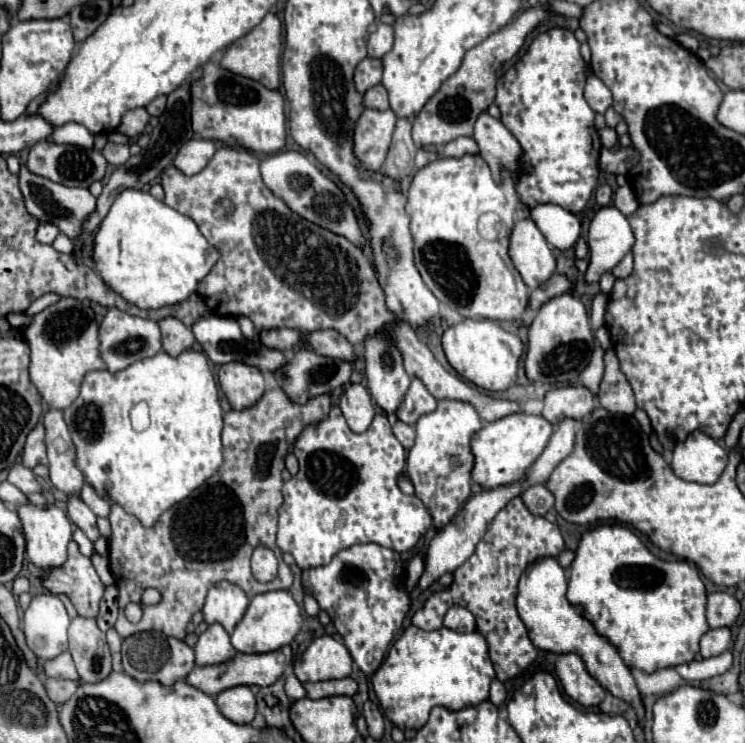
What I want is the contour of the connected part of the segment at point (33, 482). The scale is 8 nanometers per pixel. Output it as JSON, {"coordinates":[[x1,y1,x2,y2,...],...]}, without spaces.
{"coordinates":[[16,463,16,465,8,471,8,481,10,481,12,485,16,485,20,491,24,491,26,495,30,495,30,493,40,493,40,483,38,483,38,479,36,479,34,473,32,473,28,467,24,467,22,463]]}

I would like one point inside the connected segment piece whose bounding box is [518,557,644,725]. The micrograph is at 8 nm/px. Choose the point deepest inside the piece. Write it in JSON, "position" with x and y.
{"position":[554,624]}

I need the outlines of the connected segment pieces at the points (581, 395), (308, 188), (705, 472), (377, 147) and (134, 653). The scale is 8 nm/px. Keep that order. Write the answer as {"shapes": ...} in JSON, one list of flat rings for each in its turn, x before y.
{"shapes":[[[570,385,570,387,556,387,546,393,542,417,548,419,552,425,558,425,568,417,584,419,592,411,594,411,592,391,586,389,584,385]],[[282,151,278,155,266,157,260,163,260,173,262,173,264,185,278,199,282,199,294,213,298,213,300,217,304,217,328,231,334,231,338,235,344,235,346,239,352,239,352,243,356,243,358,247,364,247,366,239,356,223,356,215,354,215,352,207,346,203,342,191,326,175,322,175,320,169,306,159,306,155,302,155,298,151]],[[694,431,686,441,676,445,672,471,684,481,710,485,718,481,726,463,728,451,702,431]],[[366,109,356,123,354,151,360,163,372,171,380,171,390,147,390,139,396,127,396,115,392,109,378,111]],[[144,631,124,639,122,663,124,663,124,671,134,679,140,681,156,679,164,685,172,685,180,679,186,679,186,675,194,669,194,649,176,637,168,637,158,631]]]}

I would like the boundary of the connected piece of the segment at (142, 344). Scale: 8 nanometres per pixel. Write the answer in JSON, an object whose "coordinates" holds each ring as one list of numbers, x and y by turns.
{"coordinates":[[116,307,108,309,108,313,104,315,104,319,100,323,100,351,104,355,104,363,106,363,108,371,120,371,128,365,132,365,134,361,156,355,162,349,160,339,162,339,160,327,156,321,128,315]]}

